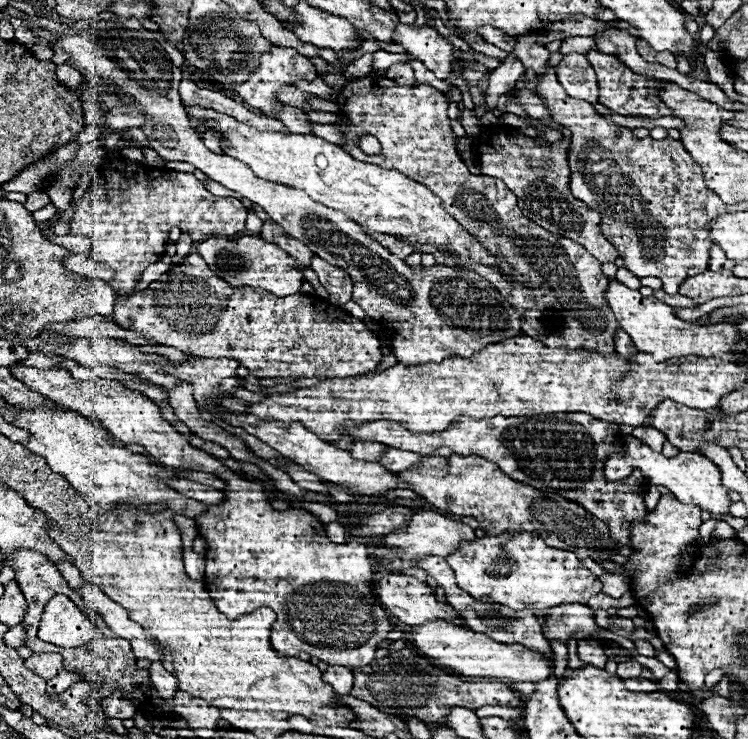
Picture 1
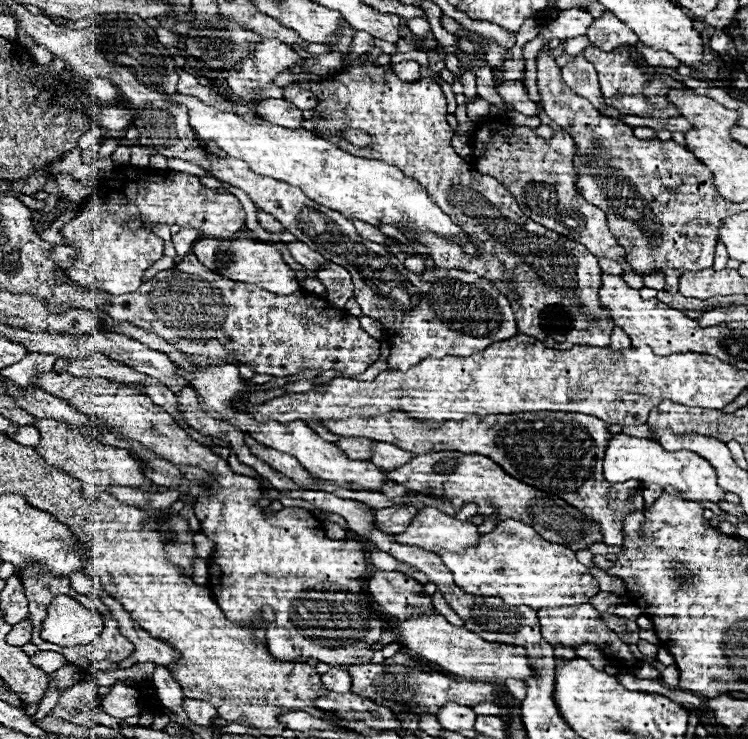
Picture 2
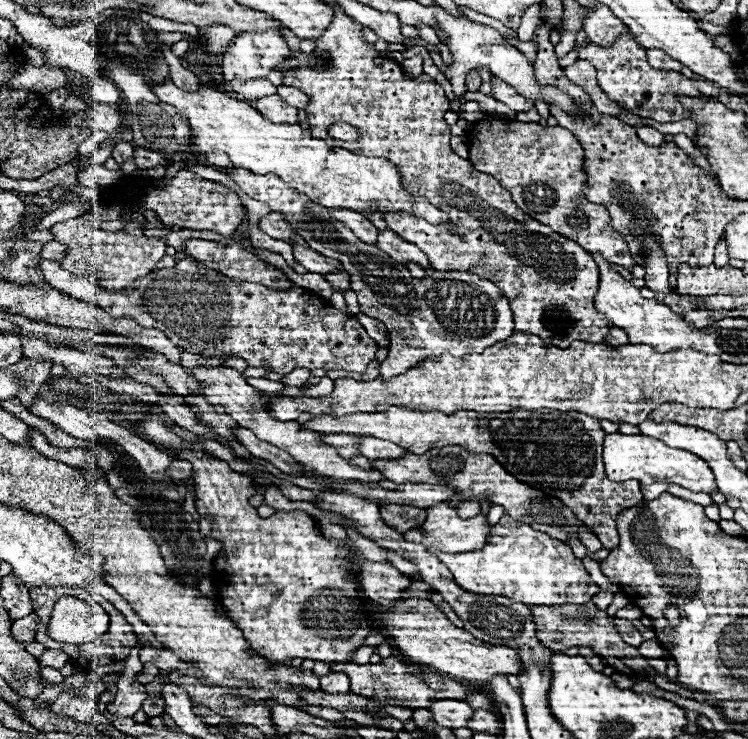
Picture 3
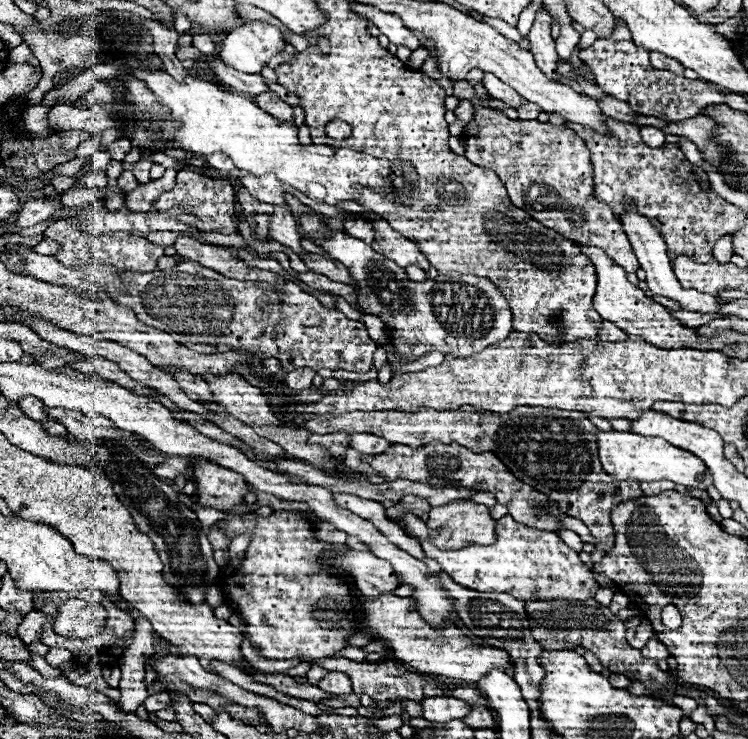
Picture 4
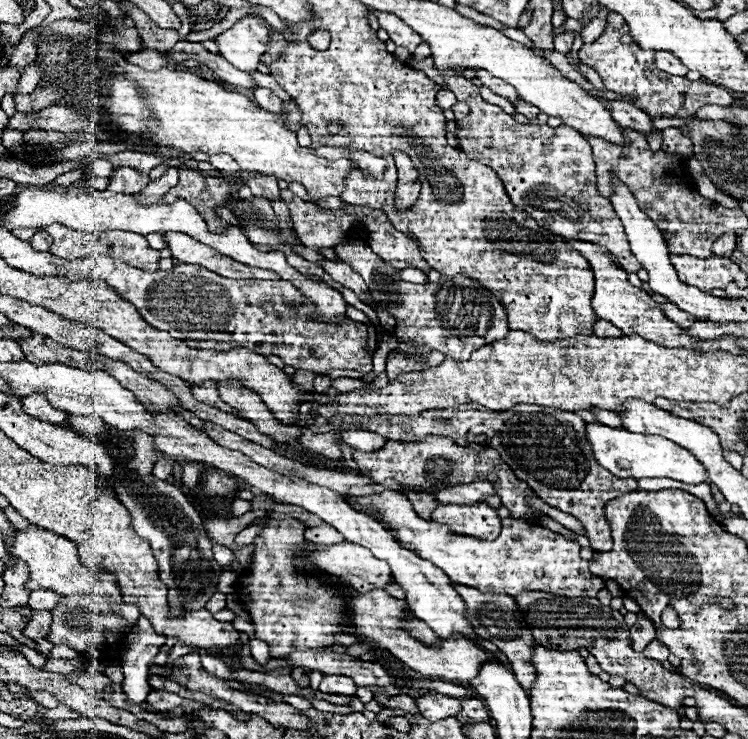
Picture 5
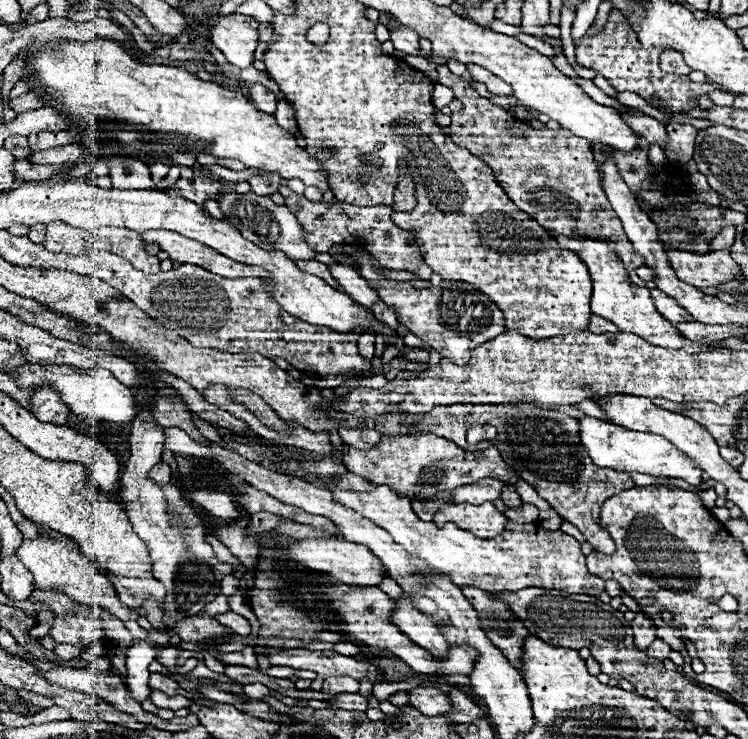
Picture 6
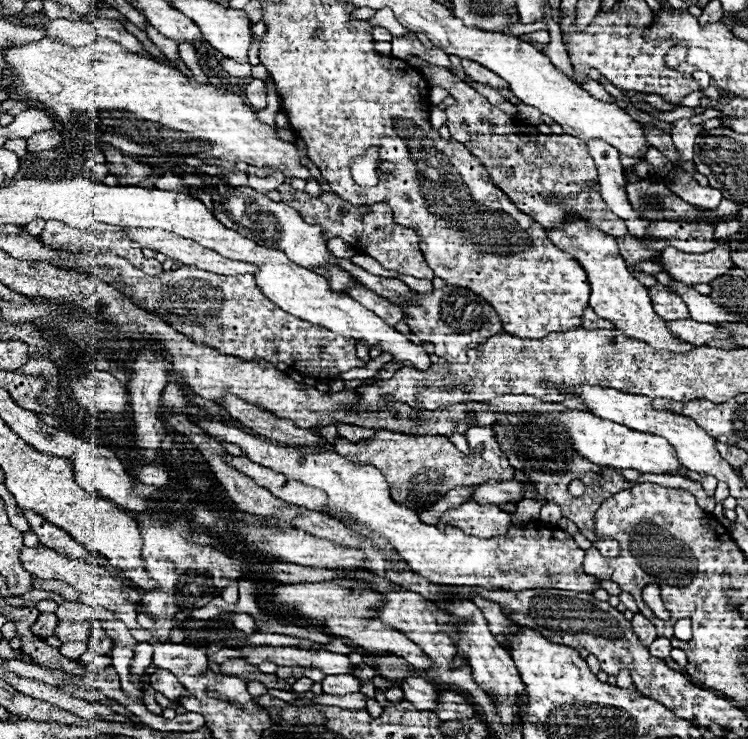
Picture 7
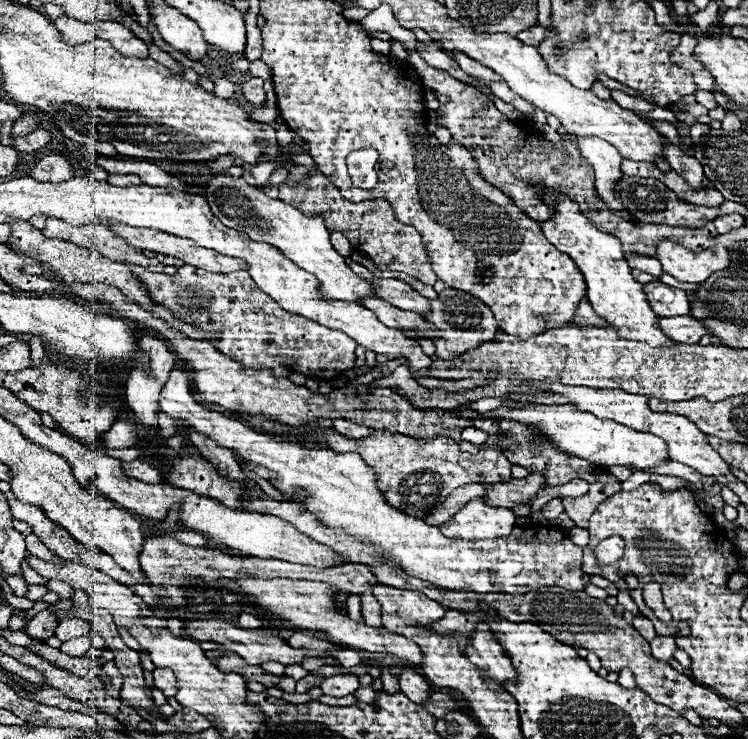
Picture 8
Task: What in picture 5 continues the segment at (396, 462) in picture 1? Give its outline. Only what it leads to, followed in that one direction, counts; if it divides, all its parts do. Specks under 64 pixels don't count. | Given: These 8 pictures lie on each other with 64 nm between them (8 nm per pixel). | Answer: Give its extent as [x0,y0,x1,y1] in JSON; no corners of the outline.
[342,430,386,452]

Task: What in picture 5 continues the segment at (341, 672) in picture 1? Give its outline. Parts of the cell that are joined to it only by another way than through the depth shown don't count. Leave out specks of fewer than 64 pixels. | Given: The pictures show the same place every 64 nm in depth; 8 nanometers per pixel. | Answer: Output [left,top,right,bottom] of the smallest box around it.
[318,674,356,696]

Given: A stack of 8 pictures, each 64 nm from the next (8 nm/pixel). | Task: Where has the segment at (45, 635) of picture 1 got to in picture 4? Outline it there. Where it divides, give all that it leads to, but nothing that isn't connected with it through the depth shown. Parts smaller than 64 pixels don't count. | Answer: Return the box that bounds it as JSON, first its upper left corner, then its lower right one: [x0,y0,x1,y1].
[54,599,108,640]

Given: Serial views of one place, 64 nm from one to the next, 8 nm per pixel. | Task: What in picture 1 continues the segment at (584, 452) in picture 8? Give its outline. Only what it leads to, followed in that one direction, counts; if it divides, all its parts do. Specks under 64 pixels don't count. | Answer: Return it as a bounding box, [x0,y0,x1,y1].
[604,436,732,520]

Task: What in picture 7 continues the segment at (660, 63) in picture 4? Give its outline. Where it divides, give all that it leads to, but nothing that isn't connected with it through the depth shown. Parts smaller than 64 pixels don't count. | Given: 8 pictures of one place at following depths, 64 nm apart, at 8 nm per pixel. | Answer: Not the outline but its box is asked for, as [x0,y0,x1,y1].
[664,46,696,74]

